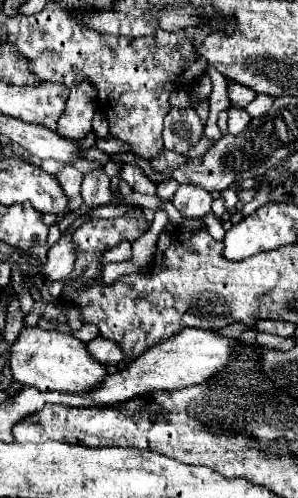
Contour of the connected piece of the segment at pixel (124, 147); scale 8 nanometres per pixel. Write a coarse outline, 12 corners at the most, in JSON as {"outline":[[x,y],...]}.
{"outline":[[109,136],[96,146],[108,154],[130,151],[130,145]]}

